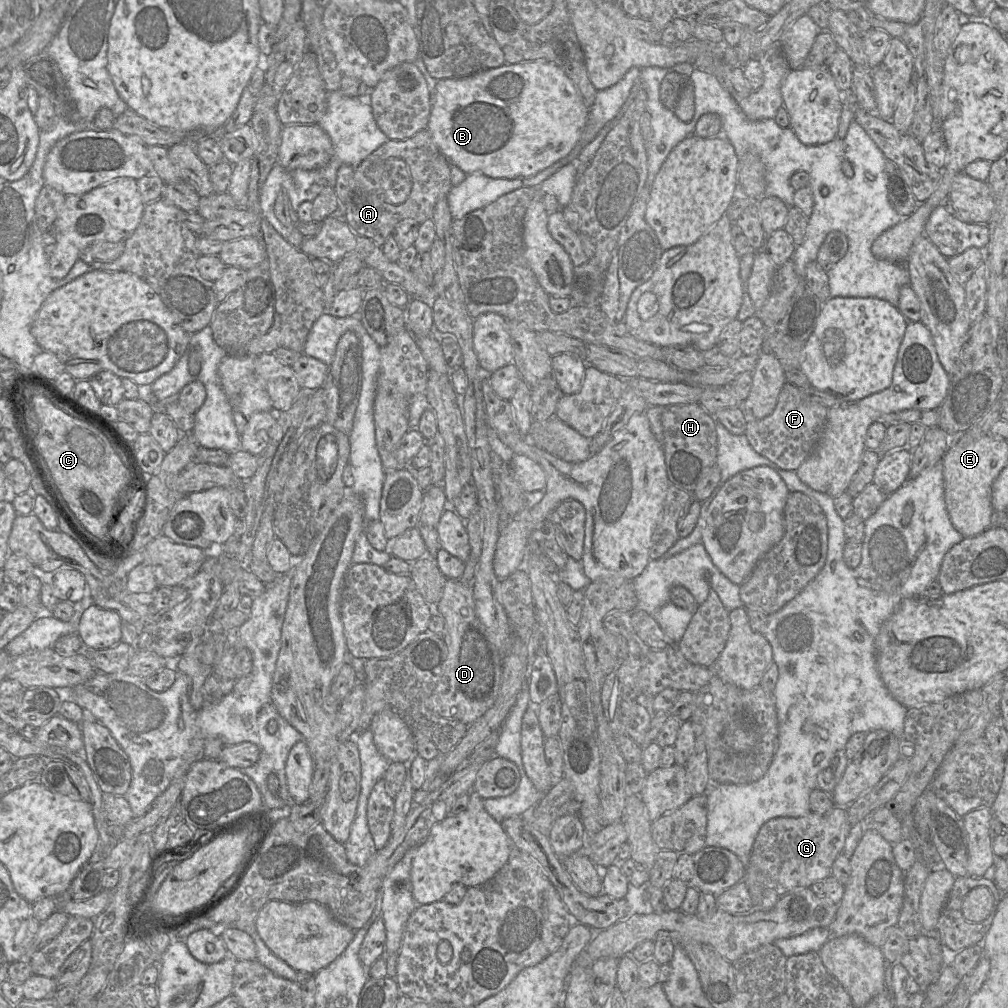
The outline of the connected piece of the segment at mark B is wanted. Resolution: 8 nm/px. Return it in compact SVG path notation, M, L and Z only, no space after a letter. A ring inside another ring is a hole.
M536 60L506 63L464 78L437 80L427 128L448 162L466 174L514 179L533 176L568 155L580 139L588 114L567 75L551 62Z

